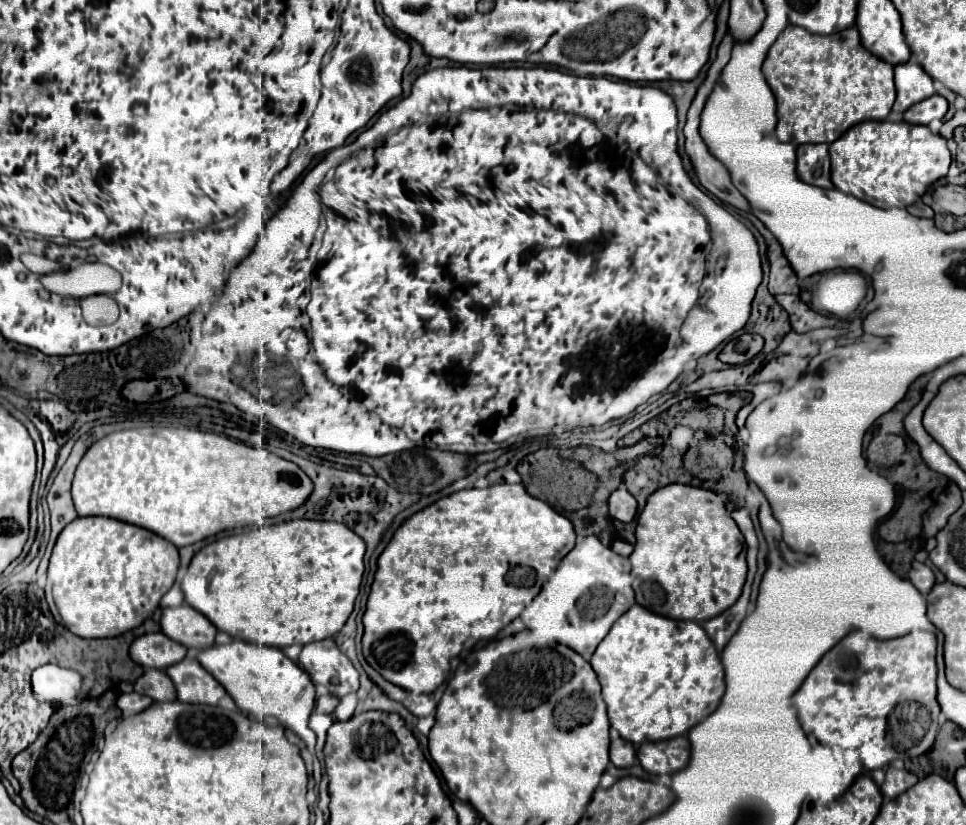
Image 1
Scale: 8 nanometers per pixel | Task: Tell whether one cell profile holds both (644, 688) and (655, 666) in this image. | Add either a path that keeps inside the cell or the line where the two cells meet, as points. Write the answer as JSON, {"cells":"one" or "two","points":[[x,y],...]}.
{"cells":"one","points":[[652,677]]}

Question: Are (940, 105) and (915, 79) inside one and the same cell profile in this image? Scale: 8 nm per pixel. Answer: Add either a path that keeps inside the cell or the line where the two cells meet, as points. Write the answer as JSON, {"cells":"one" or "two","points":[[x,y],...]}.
{"cells":"two","points":[[903,114],[913,104],[917,104],[917,102],[921,102],[925,98],[930,98],[936,93]]}

